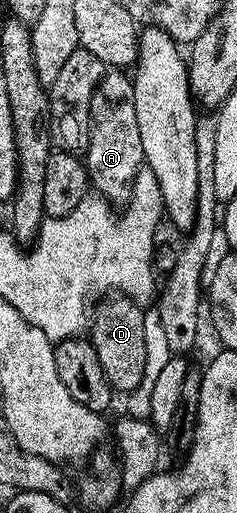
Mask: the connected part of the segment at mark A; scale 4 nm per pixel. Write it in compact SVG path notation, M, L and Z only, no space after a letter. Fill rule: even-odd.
M111 68L104 73L91 99L90 133L84 152L86 173L93 192L114 207L126 204L132 195L136 175L144 167L145 155L133 101L133 85L129 72Z

